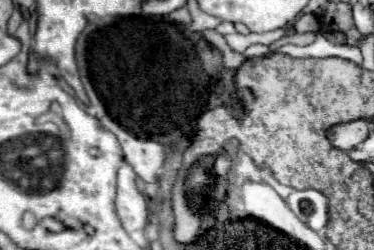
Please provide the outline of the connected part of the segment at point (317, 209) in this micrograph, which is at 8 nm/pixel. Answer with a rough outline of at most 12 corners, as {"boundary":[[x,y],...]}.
{"boundary":[[293,190],[287,206],[315,232],[329,222],[319,190]]}

